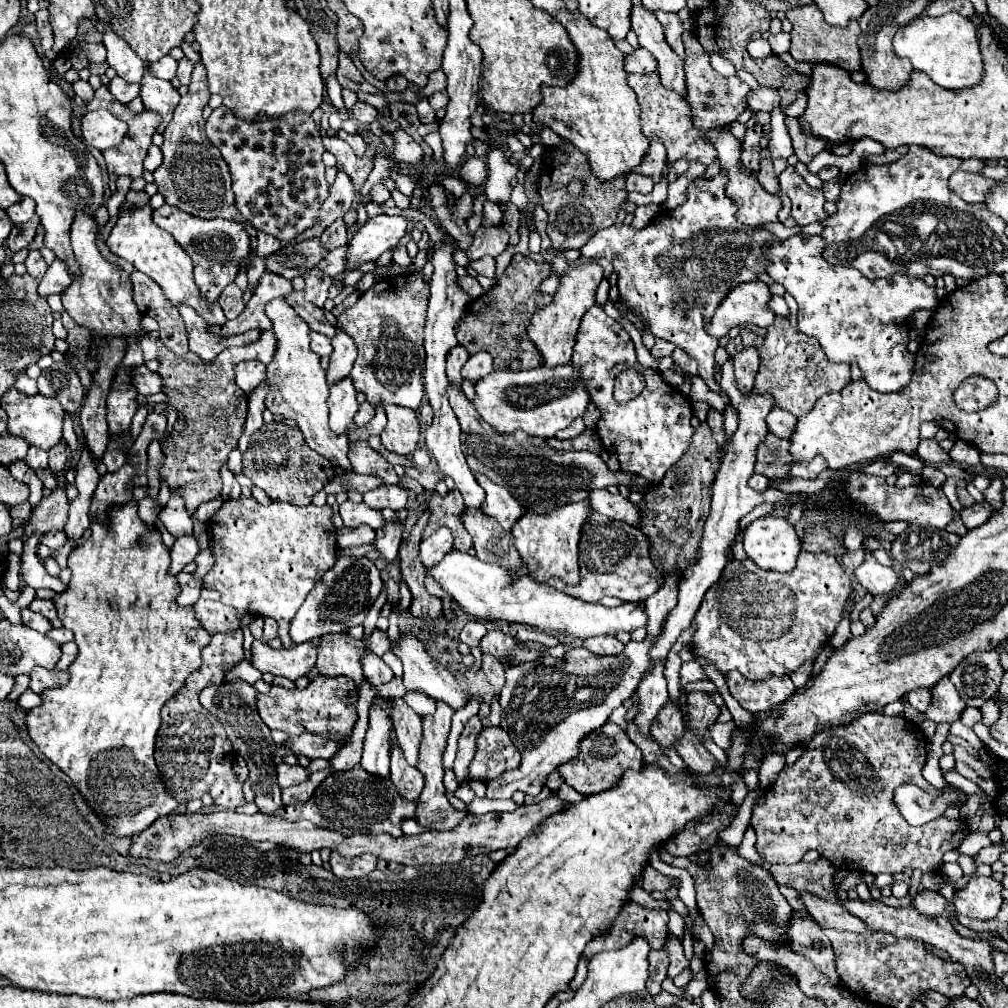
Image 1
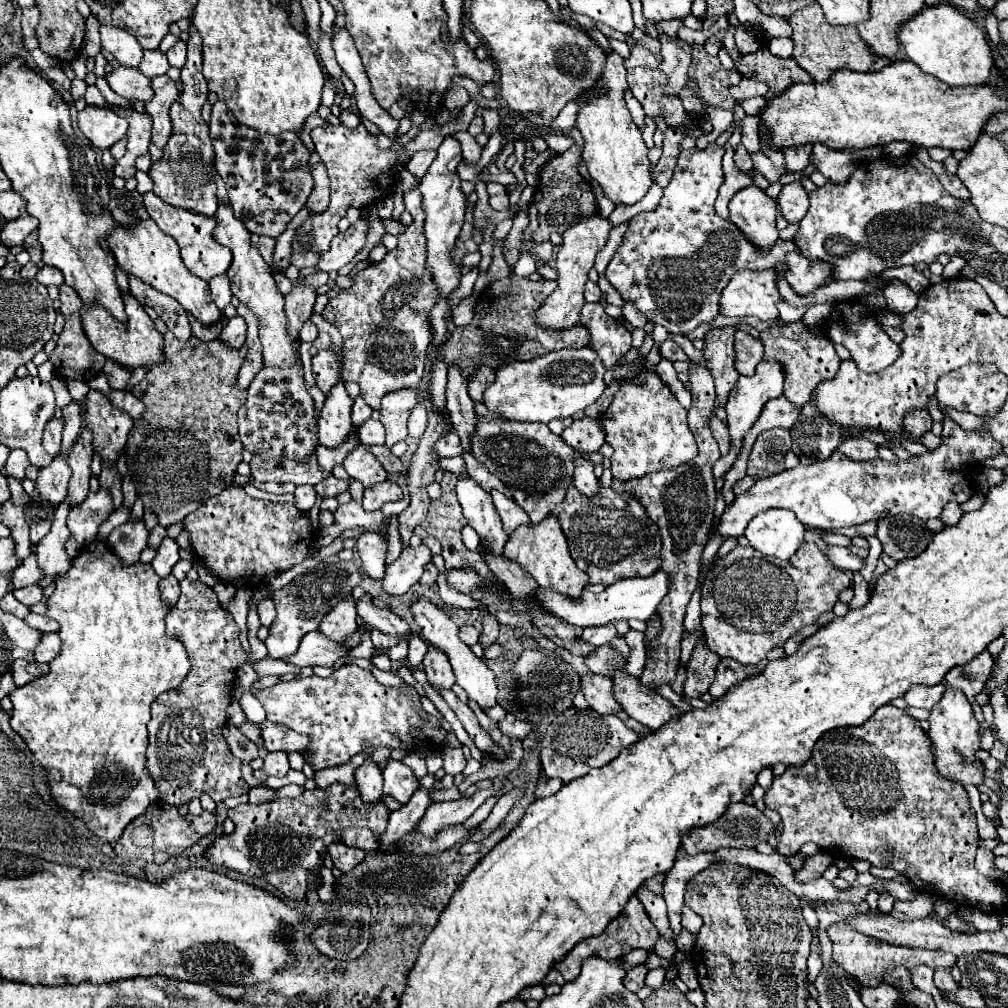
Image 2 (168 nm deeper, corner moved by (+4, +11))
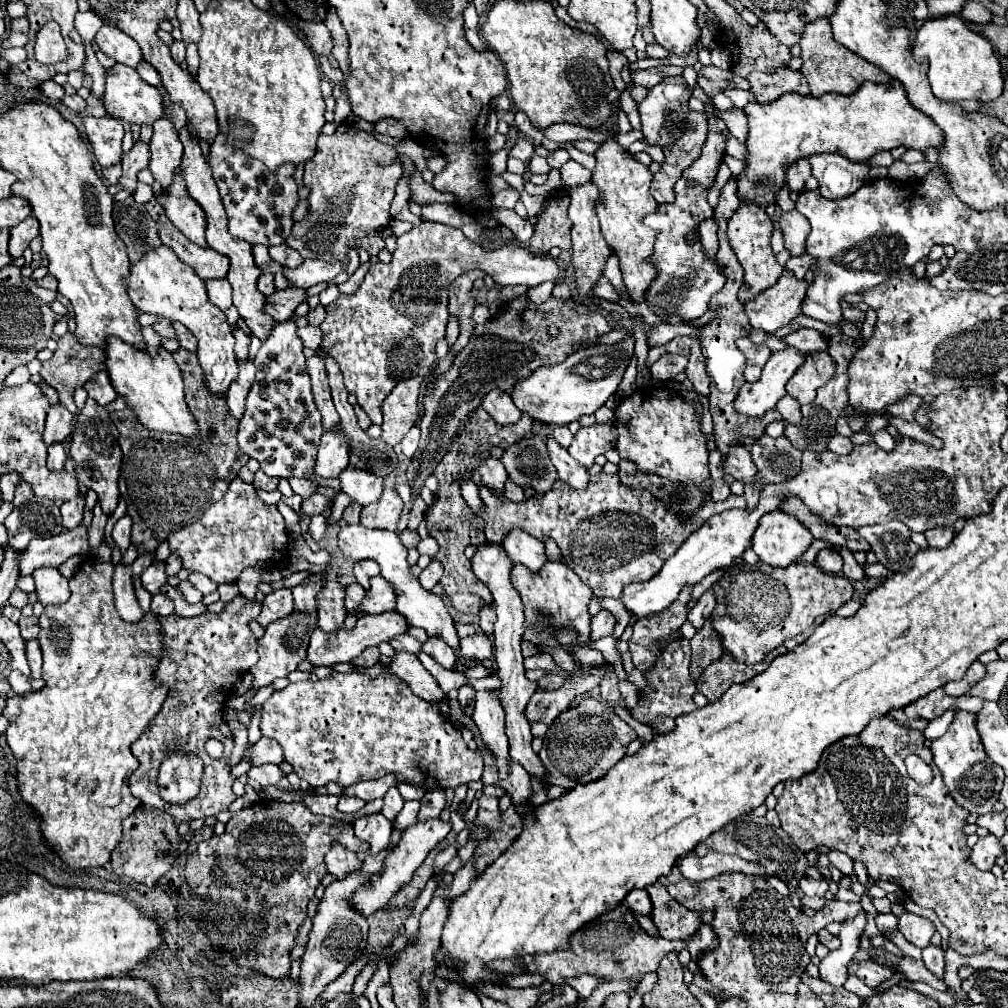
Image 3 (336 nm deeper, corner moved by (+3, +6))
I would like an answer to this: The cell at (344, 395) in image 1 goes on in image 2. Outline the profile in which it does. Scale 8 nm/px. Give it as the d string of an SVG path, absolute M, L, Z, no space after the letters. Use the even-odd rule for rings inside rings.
M336 384L326 398L318 420L318 436L322 446L338 448L348 440L348 434L352 430L350 412L352 398L346 394L344 384Z

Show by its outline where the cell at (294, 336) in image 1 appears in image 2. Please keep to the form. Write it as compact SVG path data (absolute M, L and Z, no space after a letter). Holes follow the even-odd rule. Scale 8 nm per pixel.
M218 200L216 210L216 228L214 228L214 240L226 248L232 250L232 264L228 268L230 278L230 290L232 294L252 310L252 314L258 318L258 336L264 350L264 366L292 366L296 360L296 348L292 346L290 336L286 334L286 316L284 316L284 296L278 292L276 282L272 278L272 268L264 262L258 248L250 242L250 232L244 228L240 220L234 218L232 208Z

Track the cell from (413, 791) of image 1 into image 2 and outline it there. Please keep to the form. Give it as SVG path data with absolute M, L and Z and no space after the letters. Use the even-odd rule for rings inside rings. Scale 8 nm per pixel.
M388 762L384 770L384 794L392 796L400 804L406 804L418 786L420 784L408 766L402 762Z

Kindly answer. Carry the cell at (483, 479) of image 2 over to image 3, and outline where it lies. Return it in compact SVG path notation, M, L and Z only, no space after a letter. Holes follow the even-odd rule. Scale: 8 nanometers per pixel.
M599 473L591 477L589 487L577 491L563 481L557 481L553 489L541 497L515 503L505 493L495 493L491 487L479 485L481 507L477 515L485 521L485 537L489 541L503 541L503 535L517 527L537 539L553 537L563 553L563 561L581 577L585 585L599 597L619 597L621 589L635 581L649 581L655 577L663 563L681 547L691 531L699 529L711 515L723 513L725 509L745 507L743 495L729 495L725 501L707 501L705 509L697 513L697 525L685 529L673 513L665 513L665 505L657 501L649 491L631 489L619 481L617 475Z

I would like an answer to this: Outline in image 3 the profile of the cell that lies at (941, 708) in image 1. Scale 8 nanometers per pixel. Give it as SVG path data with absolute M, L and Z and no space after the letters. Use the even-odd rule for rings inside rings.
M957 709L955 719L949 725L949 731L931 743L931 753L933 753L935 765L943 773L943 781L951 797L963 809L967 809L969 813L977 813L977 815L985 815L993 809L993 805L999 799L1005 773L999 765L993 765L993 761L989 761L989 757L985 755L973 713Z

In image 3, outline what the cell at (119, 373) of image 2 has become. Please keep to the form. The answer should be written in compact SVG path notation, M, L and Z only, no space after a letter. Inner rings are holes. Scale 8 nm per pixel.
M107 371L97 373L93 377L93 381L89 381L89 385L85 385L85 389L87 389L89 397L97 399L97 403L101 403L101 405L109 405L109 403L113 403L117 399L117 391L113 389Z

